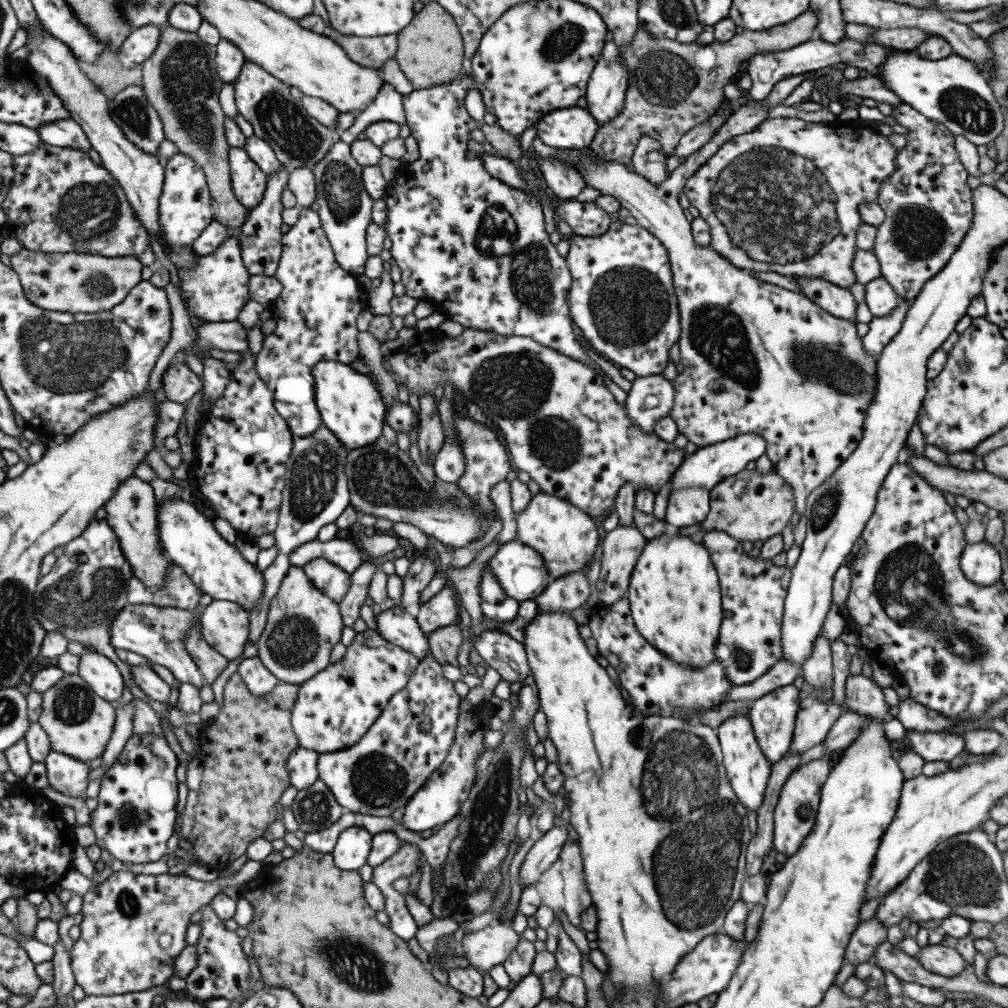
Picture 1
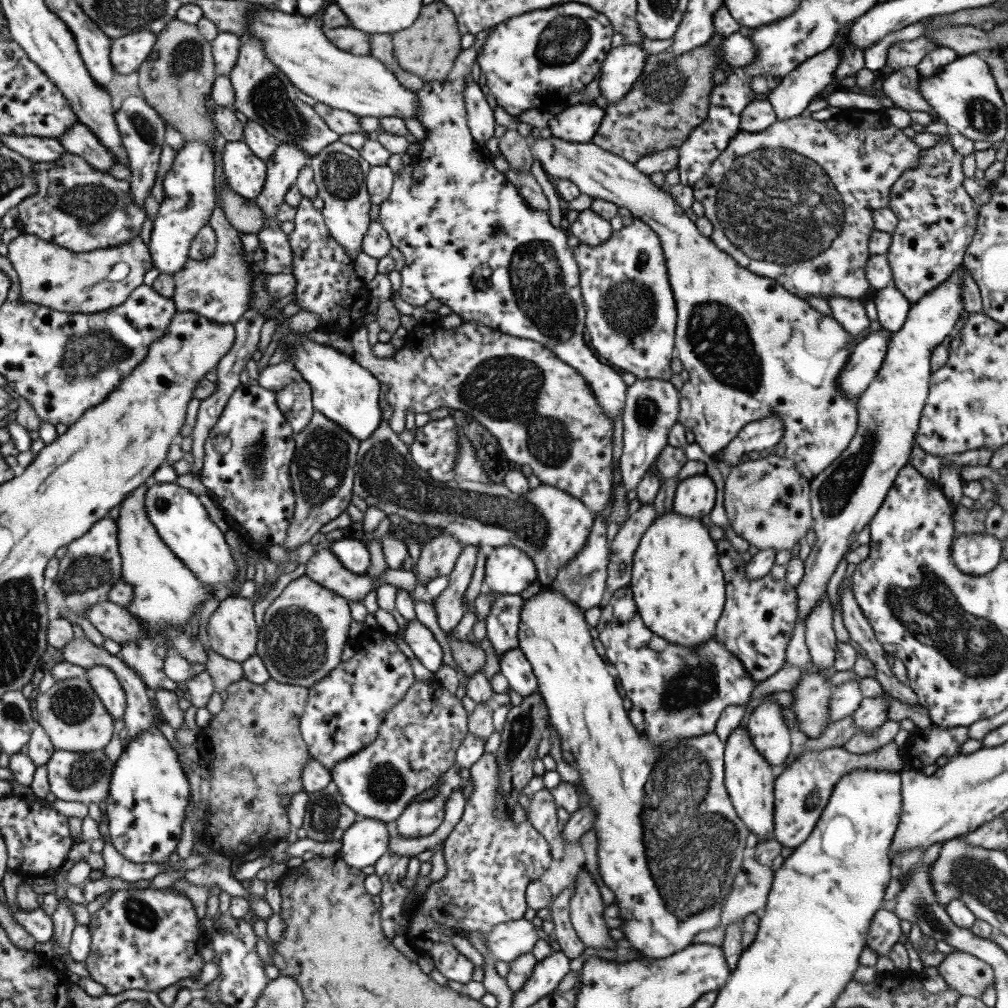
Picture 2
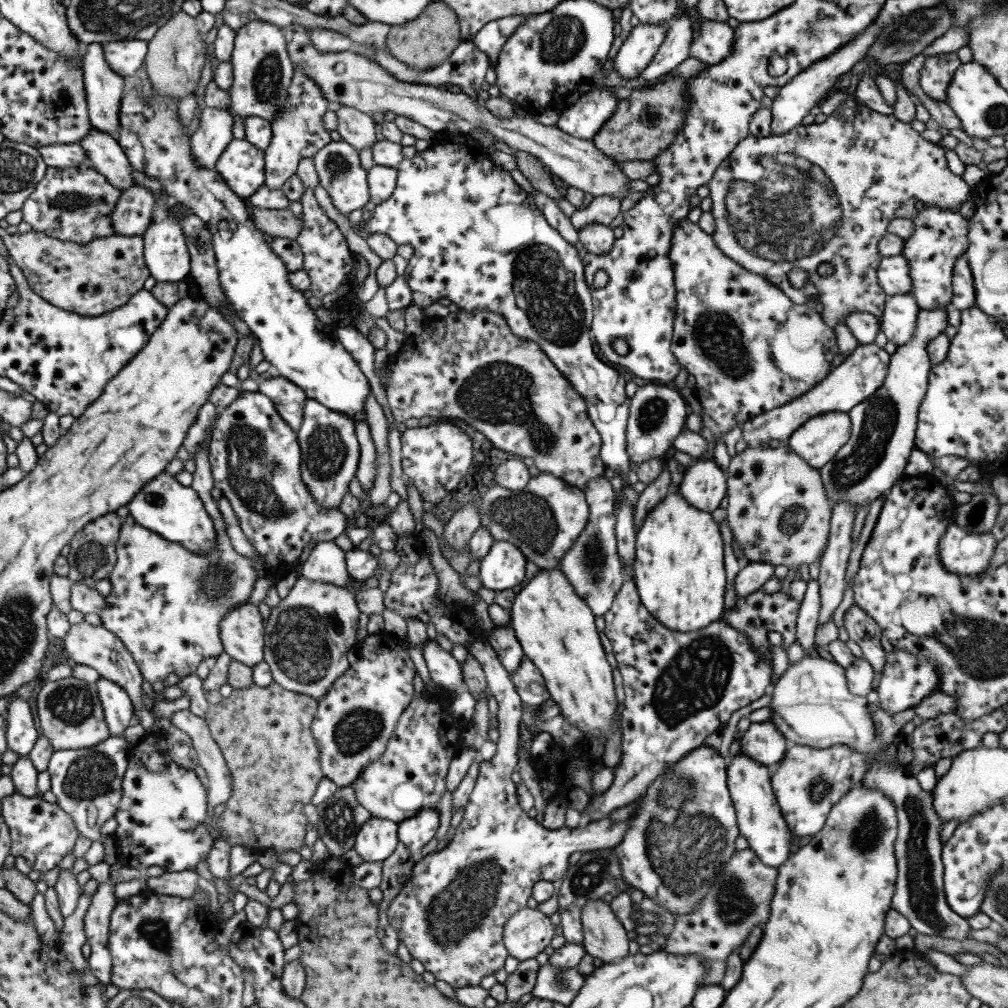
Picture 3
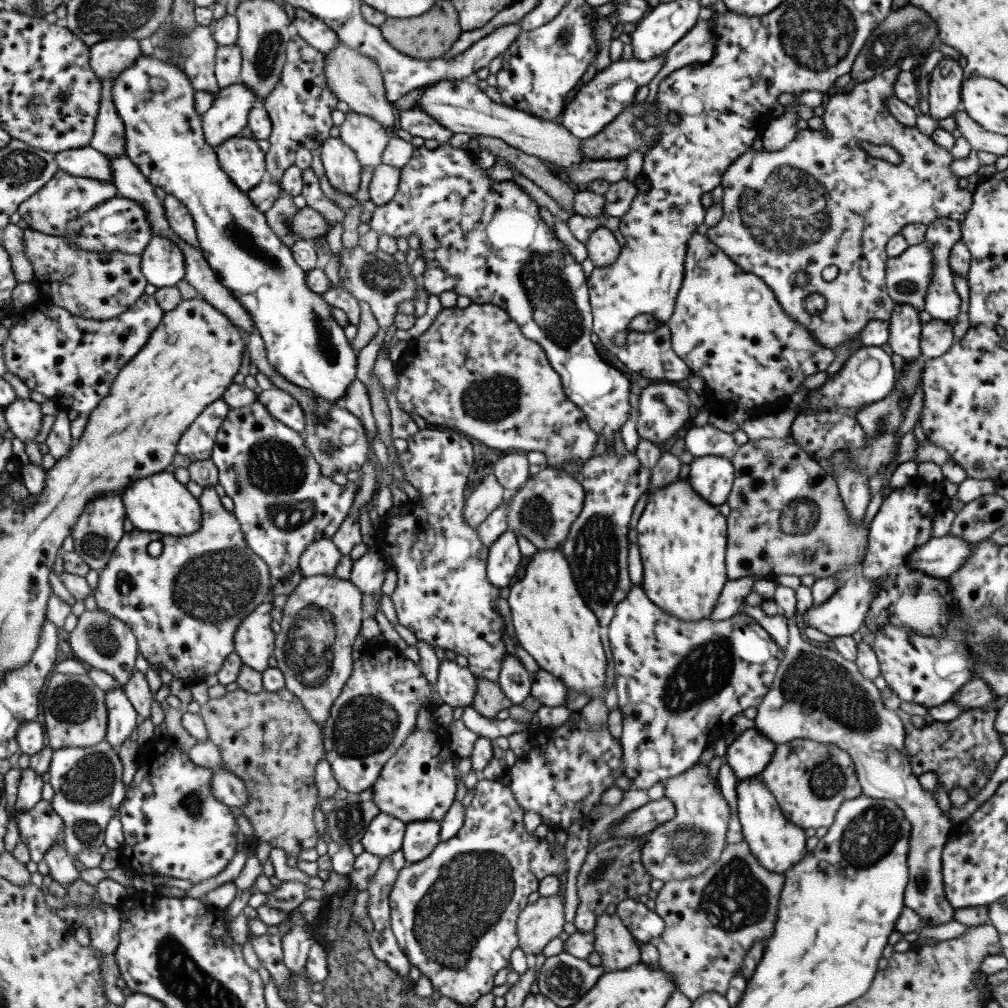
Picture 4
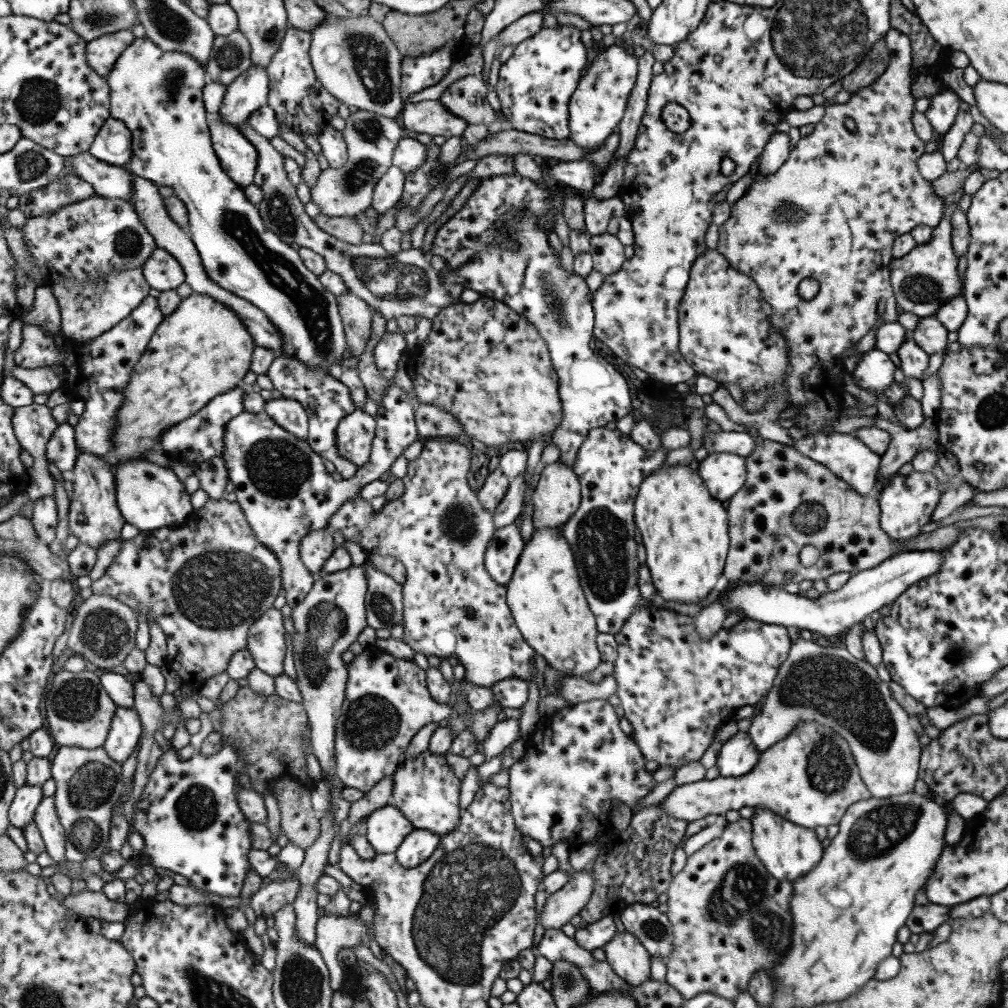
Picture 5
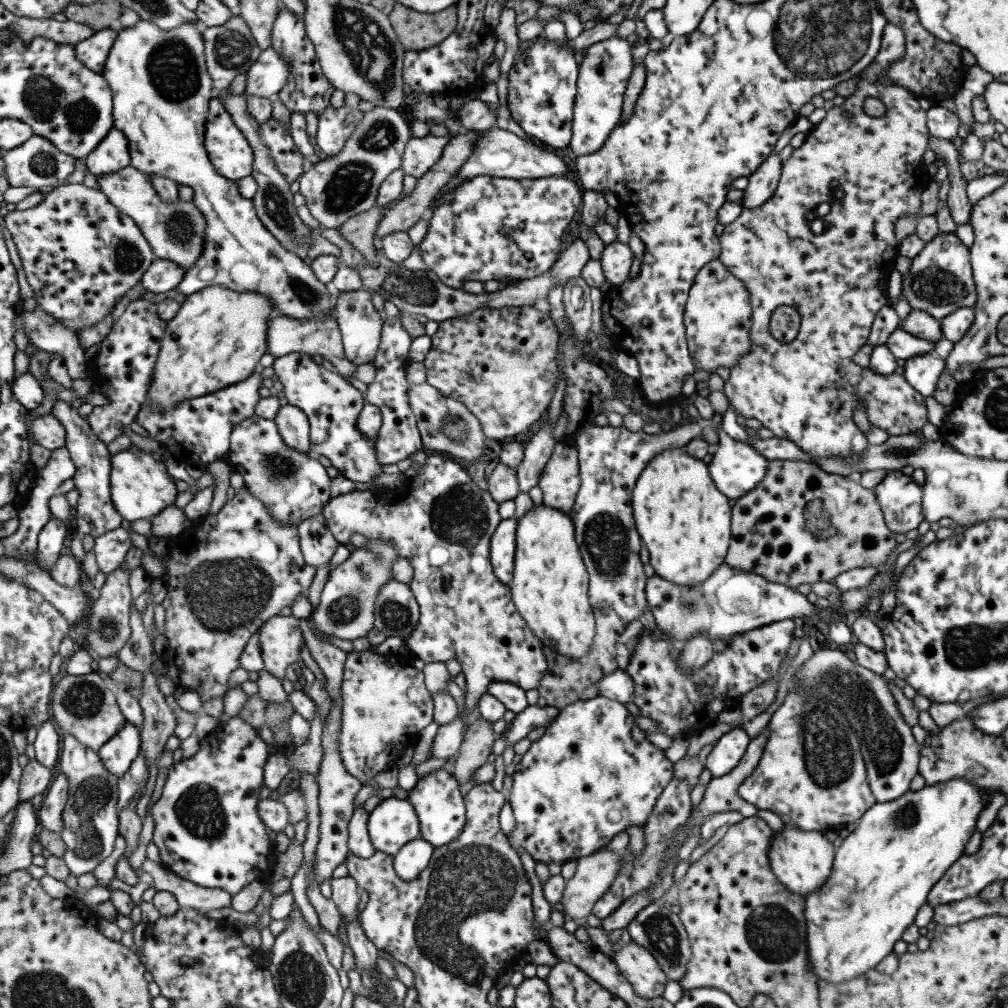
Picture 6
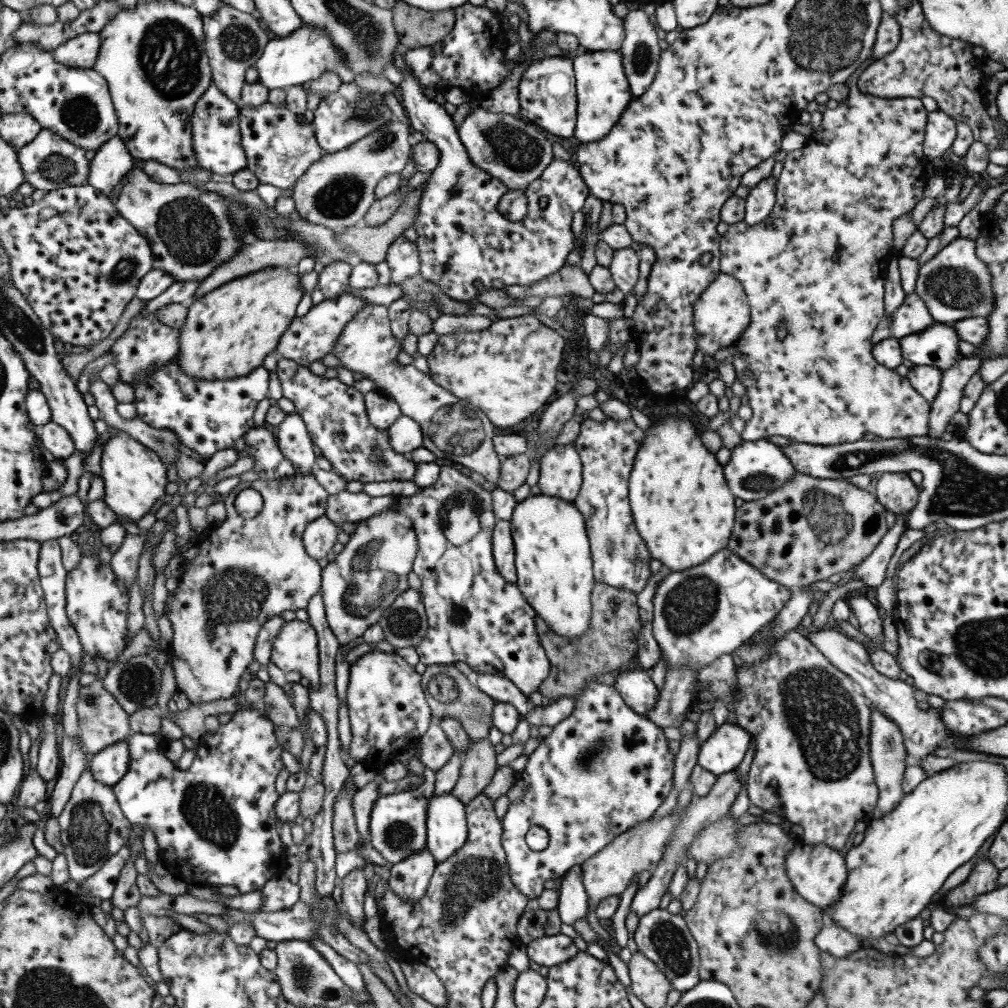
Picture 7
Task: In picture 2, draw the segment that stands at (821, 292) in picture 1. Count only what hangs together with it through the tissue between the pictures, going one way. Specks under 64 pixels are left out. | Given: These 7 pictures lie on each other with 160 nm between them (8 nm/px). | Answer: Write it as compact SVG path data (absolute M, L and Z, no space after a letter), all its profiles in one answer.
M829 297L827 302L831 310L830 316L853 338L864 328L868 328L869 321L861 301L845 297Z

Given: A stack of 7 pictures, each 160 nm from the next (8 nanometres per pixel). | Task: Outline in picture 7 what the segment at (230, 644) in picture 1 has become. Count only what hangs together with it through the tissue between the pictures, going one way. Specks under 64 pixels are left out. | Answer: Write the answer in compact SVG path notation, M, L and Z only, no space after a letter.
M293 619L285 621L278 630L277 636L271 641L271 650L269 661L284 673L297 672L301 677L306 678L310 682L313 690L317 690L320 686L318 680L318 648L317 637L313 627L308 621L299 621Z

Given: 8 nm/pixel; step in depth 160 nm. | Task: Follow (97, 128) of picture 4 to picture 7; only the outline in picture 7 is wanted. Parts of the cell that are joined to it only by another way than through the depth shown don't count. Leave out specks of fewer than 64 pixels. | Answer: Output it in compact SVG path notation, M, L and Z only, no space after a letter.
M112 136L95 150L88 164L86 182L98 193L110 199L114 204L121 178L135 166L124 142L117 136Z

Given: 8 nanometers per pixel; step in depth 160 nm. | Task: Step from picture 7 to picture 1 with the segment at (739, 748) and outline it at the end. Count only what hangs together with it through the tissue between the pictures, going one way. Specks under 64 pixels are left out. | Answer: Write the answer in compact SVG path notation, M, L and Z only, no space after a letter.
M793 684L780 686L756 698L748 706L747 713L755 740L760 751L771 764L781 760L788 752L799 705L798 691Z

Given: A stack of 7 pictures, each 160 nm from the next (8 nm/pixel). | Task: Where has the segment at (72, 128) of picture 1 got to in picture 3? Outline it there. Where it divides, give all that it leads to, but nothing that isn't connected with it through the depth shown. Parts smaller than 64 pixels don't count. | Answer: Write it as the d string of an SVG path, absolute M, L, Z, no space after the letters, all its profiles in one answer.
M91 127L76 143L85 151L92 168L101 173L113 188L123 192L135 185L131 181L131 166L123 149L107 133Z

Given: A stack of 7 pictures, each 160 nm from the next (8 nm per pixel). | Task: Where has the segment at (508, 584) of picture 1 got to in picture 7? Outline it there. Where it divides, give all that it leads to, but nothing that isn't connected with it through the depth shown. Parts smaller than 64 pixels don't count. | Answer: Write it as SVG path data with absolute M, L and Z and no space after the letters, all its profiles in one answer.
M496 520L490 542L497 573L505 579L505 582L514 583L516 581L514 546L508 521Z

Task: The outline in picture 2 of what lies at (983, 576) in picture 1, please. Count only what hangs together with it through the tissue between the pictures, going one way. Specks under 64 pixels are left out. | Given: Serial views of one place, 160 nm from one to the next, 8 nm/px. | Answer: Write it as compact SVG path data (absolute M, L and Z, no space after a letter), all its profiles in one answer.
M986 533L953 534L951 556L954 565L963 573L981 576L1000 563L1002 542Z

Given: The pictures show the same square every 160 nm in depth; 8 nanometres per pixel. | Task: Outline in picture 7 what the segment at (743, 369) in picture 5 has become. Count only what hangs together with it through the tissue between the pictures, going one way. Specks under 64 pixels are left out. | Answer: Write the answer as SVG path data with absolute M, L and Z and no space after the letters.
M719 271L692 304L696 350L712 356L719 348L731 349L750 321L749 307L741 285L729 274Z

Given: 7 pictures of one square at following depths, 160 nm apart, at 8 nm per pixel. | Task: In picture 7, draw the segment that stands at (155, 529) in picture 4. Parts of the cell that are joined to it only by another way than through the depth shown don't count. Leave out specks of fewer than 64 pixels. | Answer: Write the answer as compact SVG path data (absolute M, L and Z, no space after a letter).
M107 428L109 439L103 444L98 475L104 484L103 502L117 516L139 522L147 515L149 508L155 504L155 500L164 493L166 480L166 468L155 452L149 447L143 446L127 433L113 428Z

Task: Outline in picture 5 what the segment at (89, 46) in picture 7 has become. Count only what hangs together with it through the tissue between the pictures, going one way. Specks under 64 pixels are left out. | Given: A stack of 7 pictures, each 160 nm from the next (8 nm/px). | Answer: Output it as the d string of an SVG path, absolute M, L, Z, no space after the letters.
M130 29L118 30L111 34L102 34L85 44L86 64L100 77L109 74L117 57L125 51L125 47L133 42Z

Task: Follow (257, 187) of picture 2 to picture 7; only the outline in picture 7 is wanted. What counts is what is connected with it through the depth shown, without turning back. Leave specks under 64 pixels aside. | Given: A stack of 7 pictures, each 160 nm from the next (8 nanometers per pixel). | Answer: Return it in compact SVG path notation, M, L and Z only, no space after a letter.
M212 82L196 100L191 118L192 149L198 166L213 174L225 176L246 168L246 156L241 146L237 105L229 100Z

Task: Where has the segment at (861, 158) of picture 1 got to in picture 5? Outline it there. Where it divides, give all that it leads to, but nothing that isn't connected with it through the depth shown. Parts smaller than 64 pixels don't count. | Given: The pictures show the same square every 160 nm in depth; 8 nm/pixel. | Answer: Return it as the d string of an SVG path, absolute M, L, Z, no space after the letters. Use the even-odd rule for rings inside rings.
M889 29L886 32L886 35L884 36L884 41L885 46L887 50L889 50L889 63L886 66L886 69L869 85L866 86L864 89L857 89L856 91L853 91L850 93L849 99L844 102L842 105L840 104L834 104L832 102L829 102L824 105L824 115L821 117L821 119L814 124L813 130L805 136L800 136L799 140L797 140L796 144L792 146L792 149L790 150L790 153L788 154L788 157L785 159L785 162L773 173L770 175L760 175L759 173L756 173L753 175L753 178L751 179L751 184L749 184L749 188L747 188L747 191L733 204L730 205L730 215L729 218L721 225L718 226L718 240L716 244L715 250L719 252L719 254L722 254L725 258L726 261L729 263L730 267L733 267L737 272L740 272L741 274L744 274L746 277L749 277L755 285L757 285L757 288L761 291L763 300L769 304L770 308L772 309L772 313L770 314L769 317L769 322L770 325L772 326L773 329L775 329L778 333L781 333L785 338L786 338L786 355L788 356L790 368L786 370L788 373L786 374L786 377L781 381L778 382L778 384L774 384L771 389L765 389L765 391L757 391L757 393L753 393L753 391L749 391L749 393L742 393L744 401L742 406L739 405L739 408L743 410L743 412L749 412L749 413L755 413L759 412L767 404L767 402L771 402L772 398L777 398L777 395L779 394L785 394L787 395L787 404L789 406L785 407L790 408L794 407L792 405L797 405L797 414L793 417L793 420L795 421L795 428L799 429L804 429L806 431L806 435L803 436L800 440L797 440L793 442L794 446L793 448L799 452L799 454L803 454L805 458L809 458L810 460L813 460L814 462L817 462L818 464L824 465L825 468L831 470L831 473L833 475L837 476L837 478L841 479L845 484L849 485L851 487L851 490L854 490L859 496L868 496L872 494L873 492L873 487L876 484L876 473L877 470L879 469L879 458L880 456L874 453L871 453L871 450L867 448L861 441L855 439L853 437L853 434L839 434L837 432L825 432L822 431L822 428L828 425L832 420L837 419L839 416L841 416L841 412L843 409L843 406L841 406L841 394L842 390L840 388L840 385L838 383L838 376L840 373L845 373L845 370L843 369L842 361L840 359L840 354L843 353L845 350L849 349L851 350L852 347L855 347L855 344L857 344L857 341L869 332L869 329L872 326L875 326L875 323L878 321L878 319L882 319L883 323L889 323L893 322L897 319L897 312L895 311L895 306L896 306L896 300L894 299L894 296L892 295L892 288L890 287L890 283L888 280L888 264L893 260L892 254L891 254L891 247L894 241L894 238L896 236L899 236L900 234L905 234L908 233L910 230L913 230L915 226L917 225L927 225L930 226L931 228L936 227L938 225L938 222L941 220L941 216L944 210L944 200L943 198L939 198L939 196L935 196L935 192L933 192L933 188L931 188L931 182L928 180L925 180L920 174L919 171L917 170L917 165L916 165L916 160L923 154L923 146L924 142L922 140L919 140L917 138L917 135L913 132L913 127L912 127L912 112L914 109L914 98L911 96L910 93L910 86L911 86L911 79L912 79L912 73L910 70L910 65L911 65L911 54L912 50L910 48L910 40L907 38L906 34L903 34L902 32L899 32L898 30L895 29ZM845 118L851 118L853 122L855 123L856 126L856 131L855 133L851 133L850 131L847 131L845 129L845 126L843 125L843 120ZM803 278L813 278L813 280L818 281L818 291L814 297L812 297L810 300L804 300L797 295L797 284L799 284L800 280L803 280ZM878 300L885 300L885 308L881 316L877 315L877 301Z

